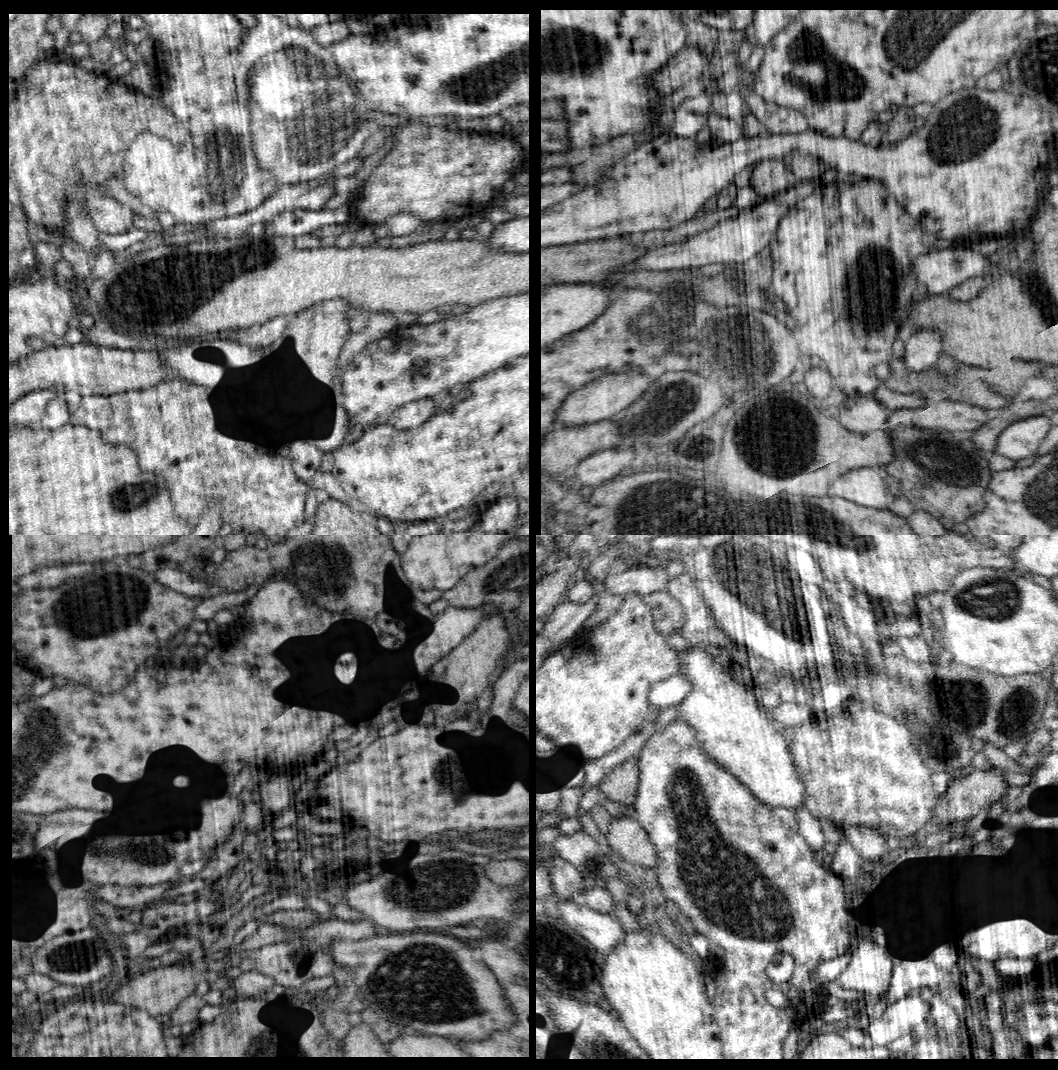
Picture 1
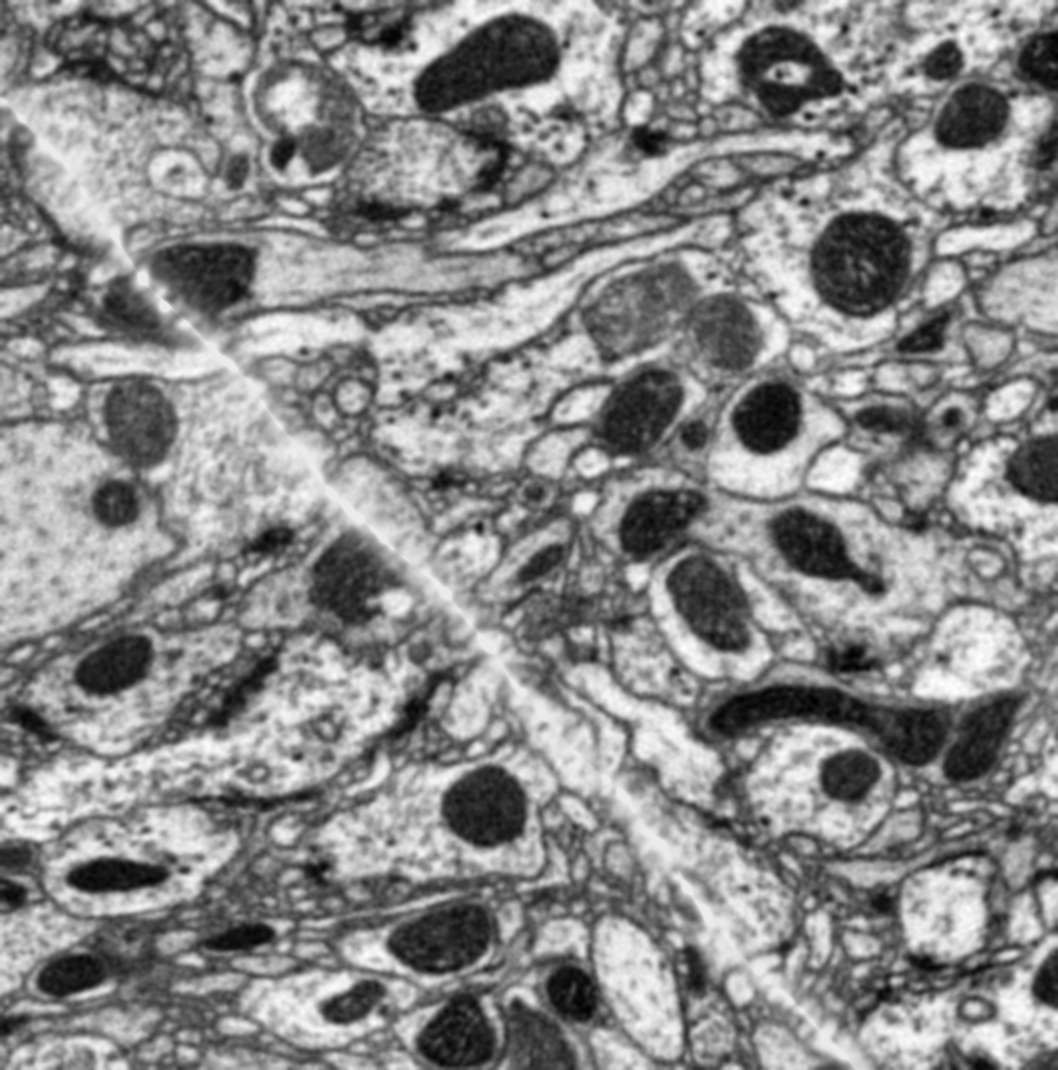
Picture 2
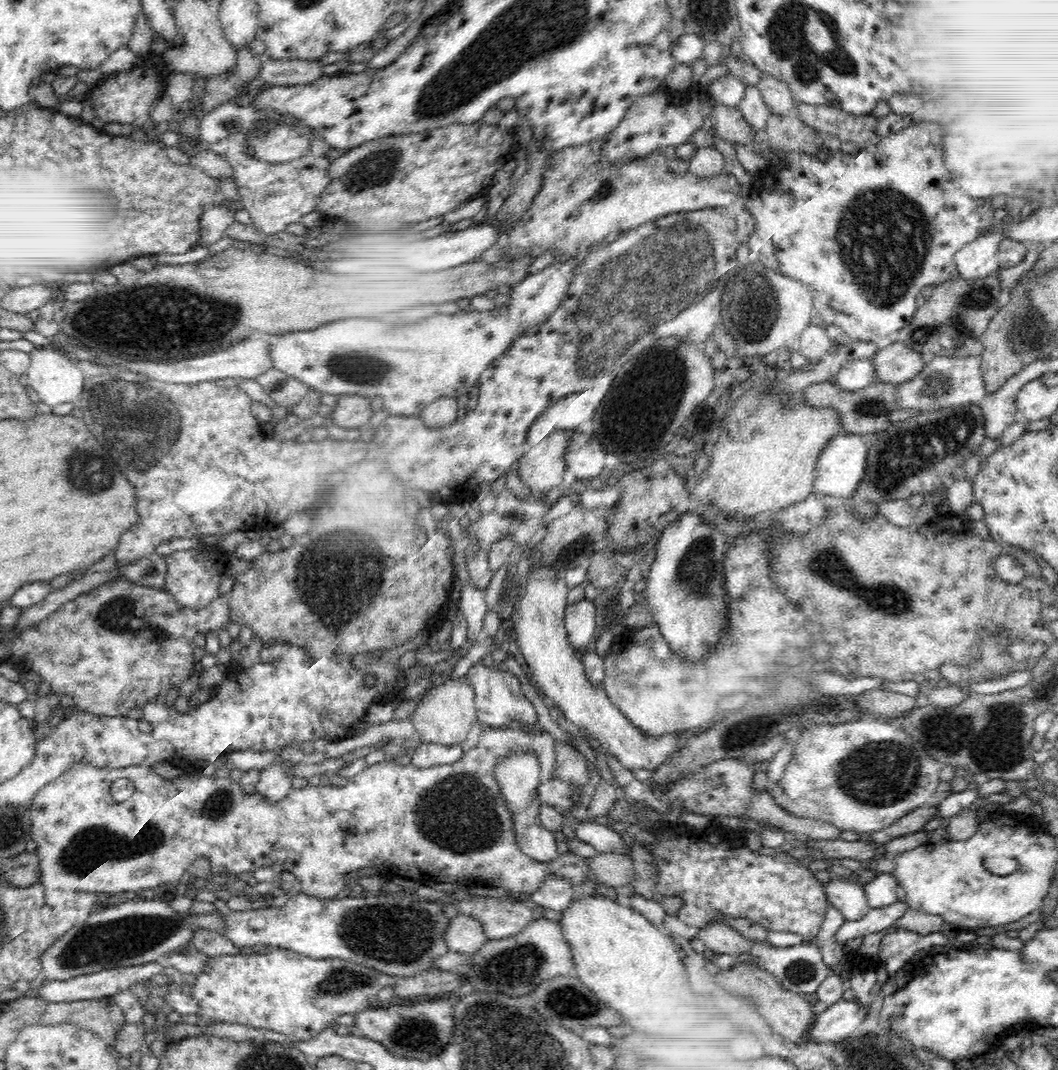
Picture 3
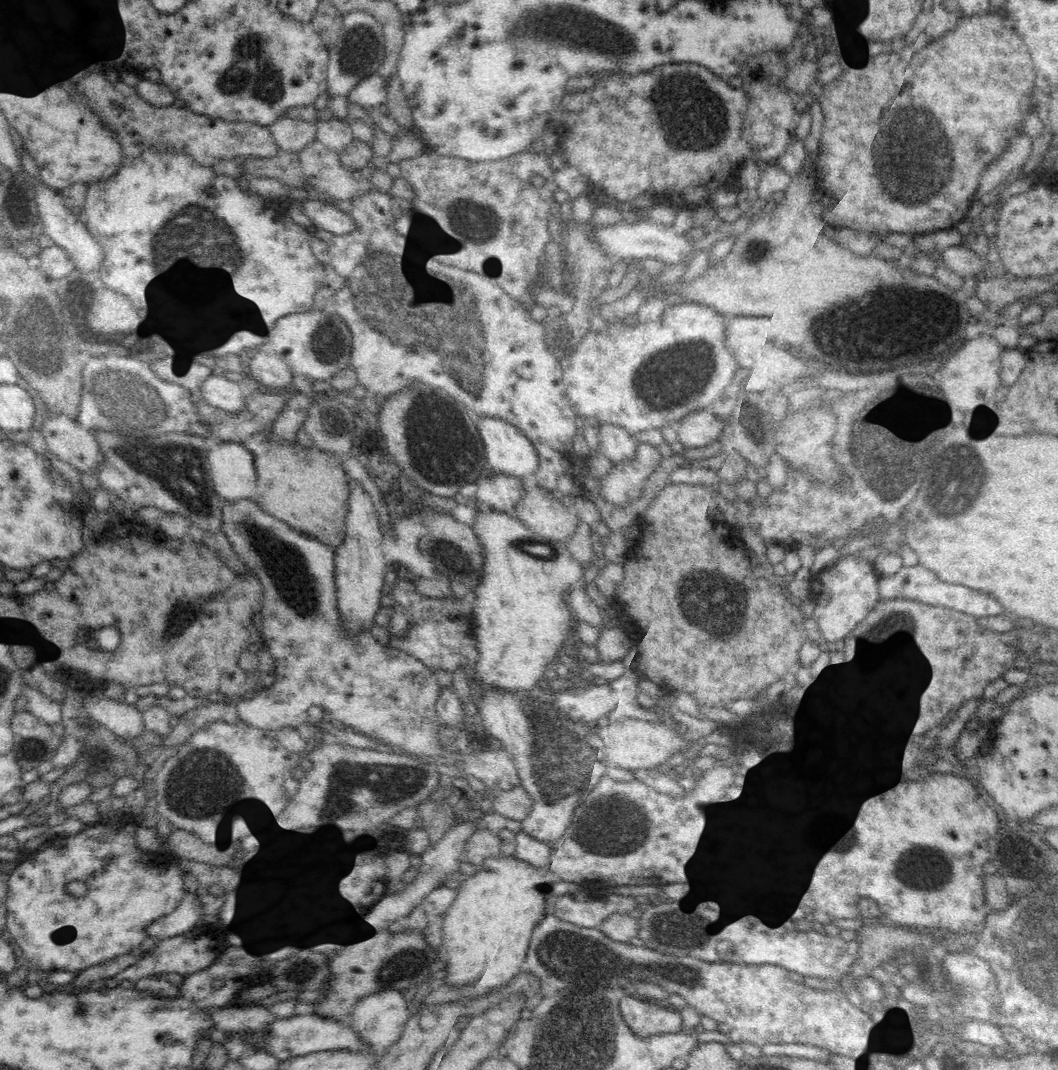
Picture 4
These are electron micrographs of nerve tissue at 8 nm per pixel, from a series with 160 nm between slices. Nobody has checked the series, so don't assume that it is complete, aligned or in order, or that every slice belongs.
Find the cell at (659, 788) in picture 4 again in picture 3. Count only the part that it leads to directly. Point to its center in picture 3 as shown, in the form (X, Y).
(427, 755)

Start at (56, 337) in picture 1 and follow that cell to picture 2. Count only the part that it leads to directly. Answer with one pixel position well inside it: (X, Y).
(28, 347)

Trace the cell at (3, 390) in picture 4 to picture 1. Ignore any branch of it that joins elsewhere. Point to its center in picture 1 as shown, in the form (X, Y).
(1019, 442)

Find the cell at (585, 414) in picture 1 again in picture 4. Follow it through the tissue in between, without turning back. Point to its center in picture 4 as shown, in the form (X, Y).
(507, 450)

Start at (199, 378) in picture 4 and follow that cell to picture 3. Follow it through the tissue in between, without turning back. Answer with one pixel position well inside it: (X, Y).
(896, 364)

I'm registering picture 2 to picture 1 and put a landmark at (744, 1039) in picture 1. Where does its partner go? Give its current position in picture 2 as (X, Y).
(711, 1032)

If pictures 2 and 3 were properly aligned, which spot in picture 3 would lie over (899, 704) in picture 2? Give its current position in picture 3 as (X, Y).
(922, 701)

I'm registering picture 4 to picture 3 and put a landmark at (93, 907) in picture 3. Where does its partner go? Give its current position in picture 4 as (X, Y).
(967, 955)

